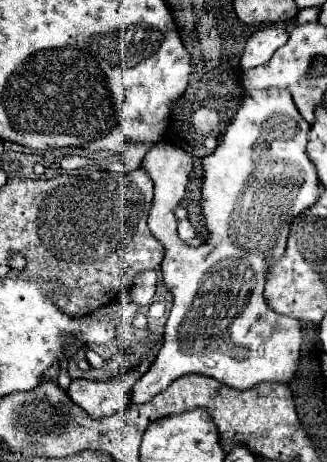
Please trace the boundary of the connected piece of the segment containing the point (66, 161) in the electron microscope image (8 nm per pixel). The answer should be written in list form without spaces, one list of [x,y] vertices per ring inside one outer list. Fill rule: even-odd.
[[[75,155],[65,156],[60,162],[60,167],[64,170],[74,170],[86,165],[88,165],[88,158]]]

